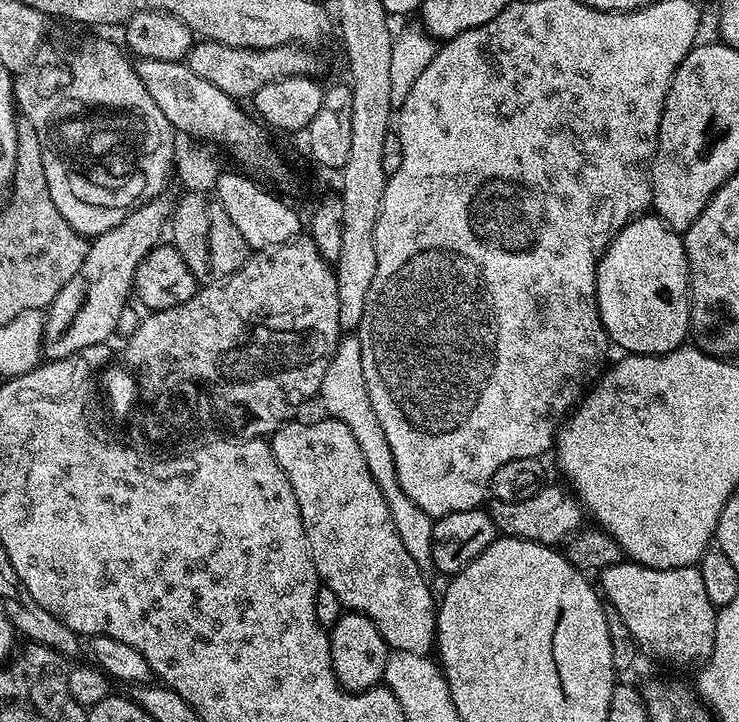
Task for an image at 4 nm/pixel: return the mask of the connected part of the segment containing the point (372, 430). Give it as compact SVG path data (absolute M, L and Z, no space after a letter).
M344 334L340 337L340 343L336 346L336 353L332 356L332 361L328 364L326 374L322 378L322 386L318 393L318 400L324 403L324 408L329 417L333 420L346 422L350 426L350 434L358 441L358 446L362 450L362 458L366 458L366 466L370 466L370 474L374 474L374 482L378 482L378 490L386 498L386 506L390 506L390 518L394 518L394 530L398 530L398 538L402 538L402 546L406 546L406 554L414 558L414 562L422 569L432 568L432 539L434 530L432 525L434 517L426 514L410 498L406 496L406 490L398 482L398 470L394 466L394 454L390 452L390 442L386 442L386 434L382 432L382 426L374 414L374 406L370 406L370 394L366 390L366 374L362 374L362 346L360 337L356 334Z

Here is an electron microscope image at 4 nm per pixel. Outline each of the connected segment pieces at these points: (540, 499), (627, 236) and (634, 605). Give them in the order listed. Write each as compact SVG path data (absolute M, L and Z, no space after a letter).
M552 482L545 483L544 488L534 494L534 498L526 498L522 502L493 499L491 503L487 505L486 511L495 522L497 533L549 546L563 545L569 536L581 531L585 523L583 520L586 520L586 513L575 495L567 487L559 488Z
M641 214L631 220L610 242L596 267L596 301L602 326L609 341L628 354L664 356L681 347L690 333L690 281L688 254L681 233L669 228L655 214Z
M625 562L603 569L599 573L598 588L603 599L618 614L622 614L622 622L630 634L634 634L636 647L641 653L653 656L656 660L665 660L668 664L696 664L707 661L714 650L714 634L716 633L716 614L718 609L710 602L706 594L702 574L699 567L690 568L651 568Z

